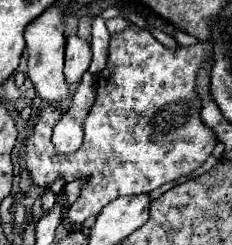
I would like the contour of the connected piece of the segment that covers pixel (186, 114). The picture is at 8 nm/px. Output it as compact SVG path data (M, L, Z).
M128 25L124 31L118 31L110 37L108 47L108 63L98 73L96 81L96 101L86 115L82 129L84 129L84 143L72 155L56 153L52 145L52 129L54 125L66 115L64 109L48 105L38 111L36 121L26 139L26 171L36 187L50 187L54 181L78 181L86 179L82 193L74 205L66 209L66 221L70 225L80 227L88 217L100 213L116 197L124 195L140 195L158 189L168 181L176 181L194 169L198 169L216 145L216 135L206 127L200 119L200 97L196 95L196 73L204 61L204 55L212 55L212 45L196 43L186 47L168 49L160 41L152 37L150 31L140 29L138 25Z

